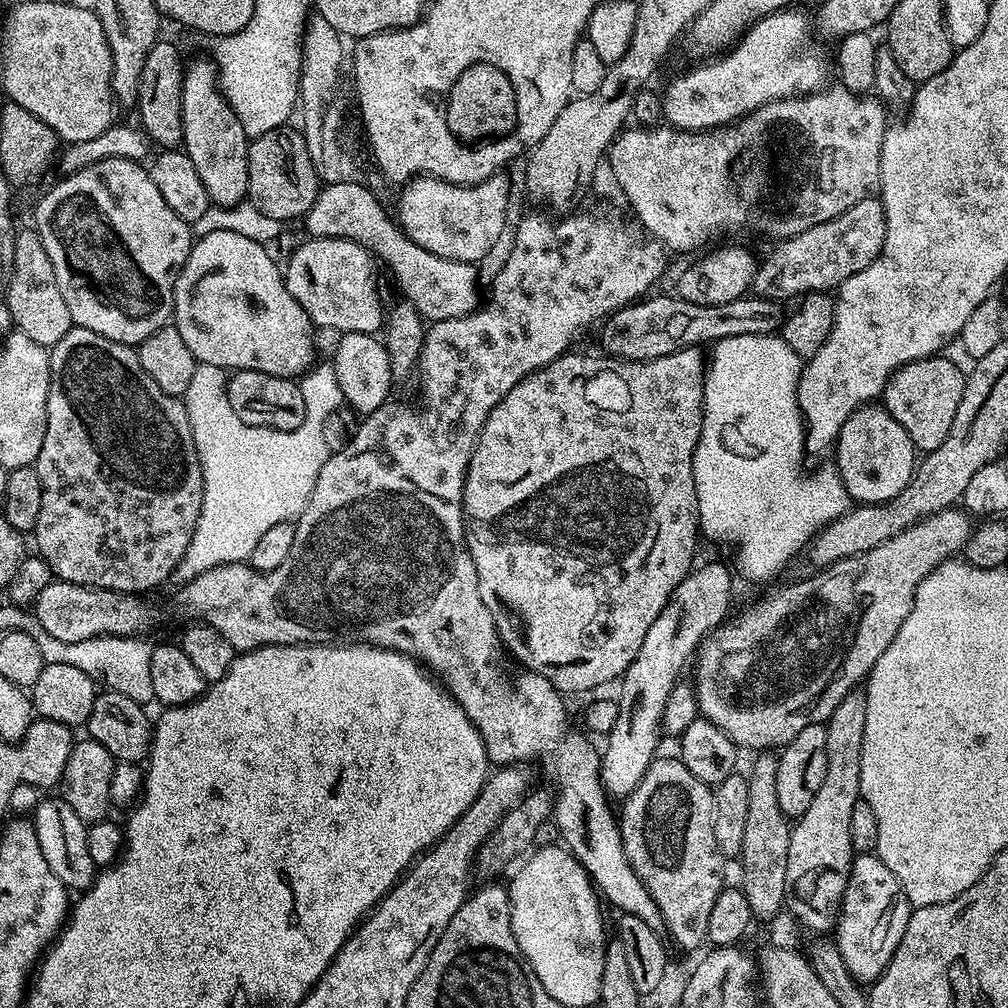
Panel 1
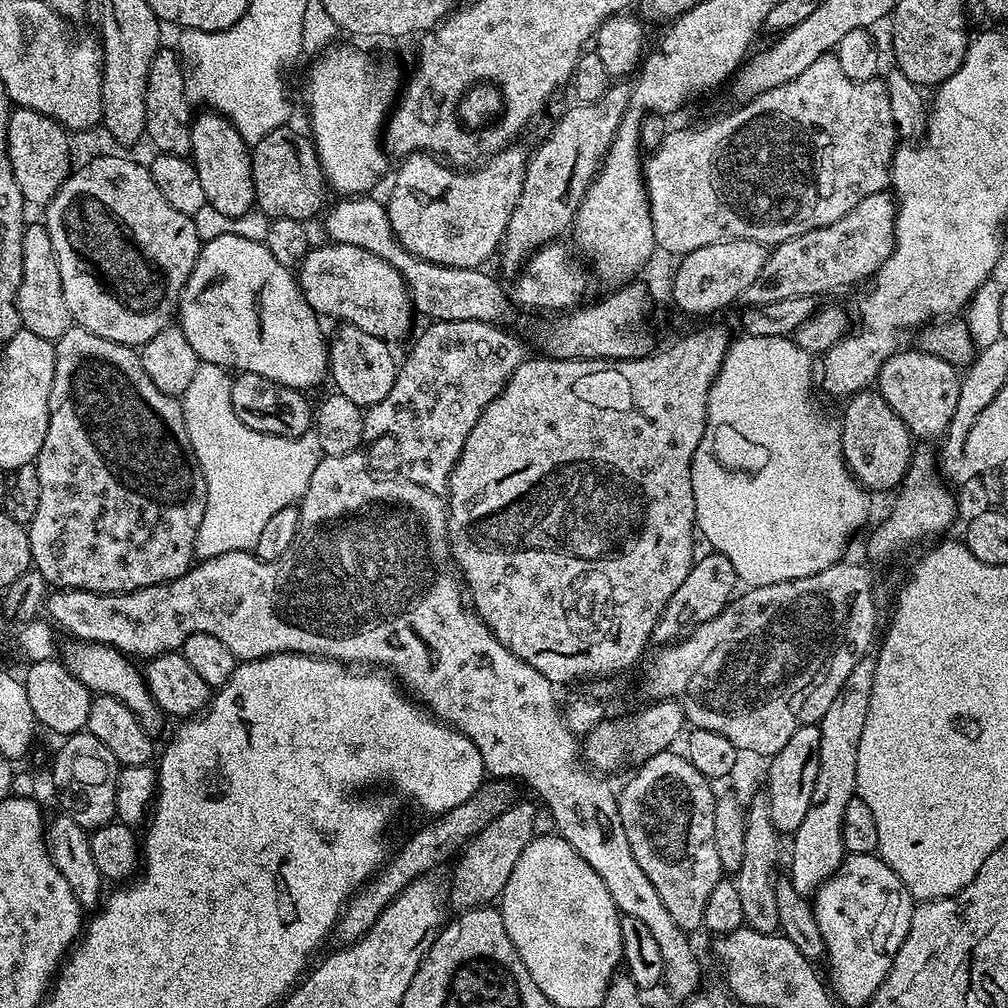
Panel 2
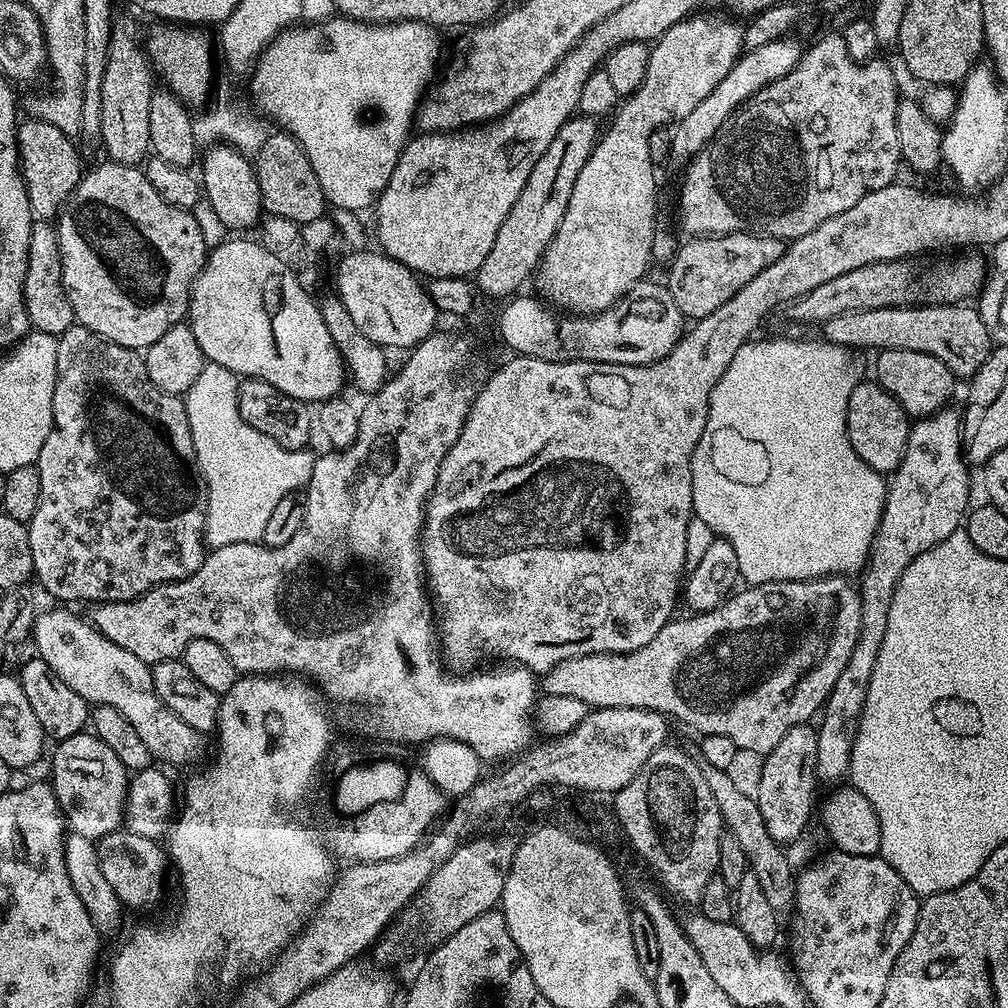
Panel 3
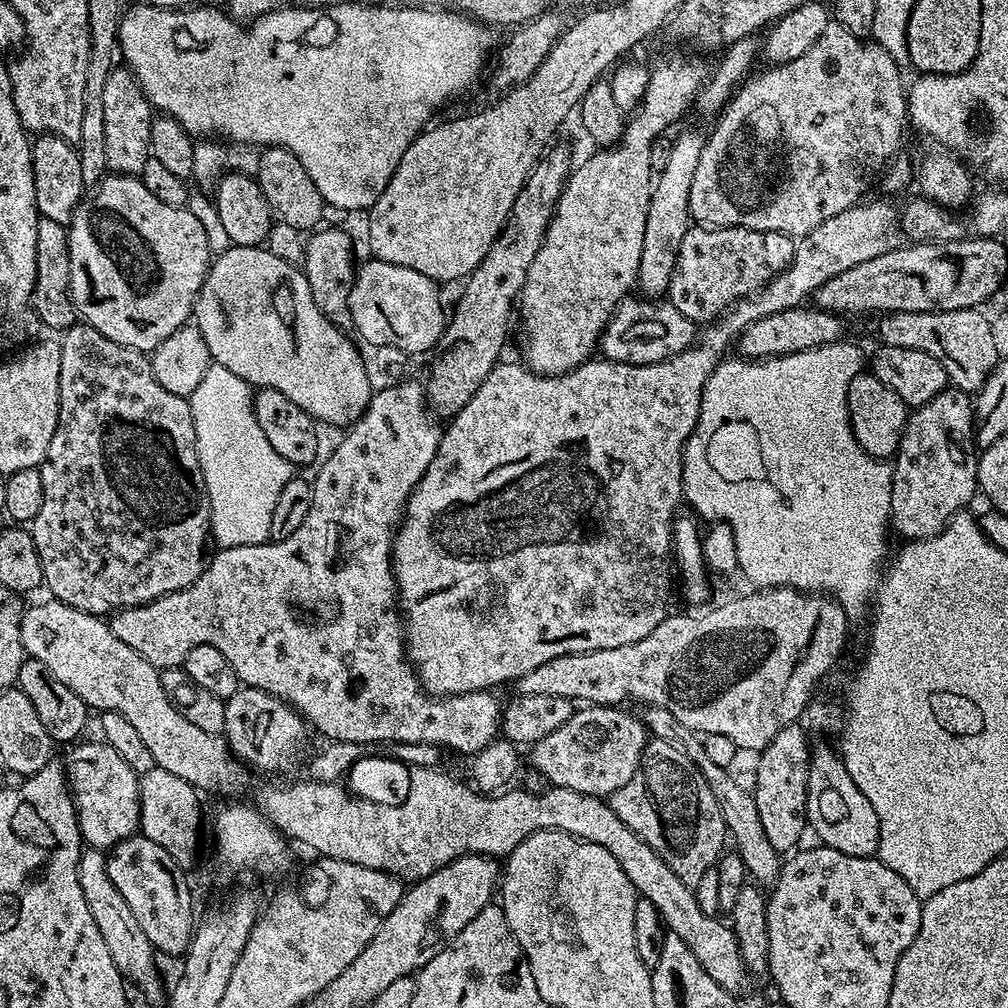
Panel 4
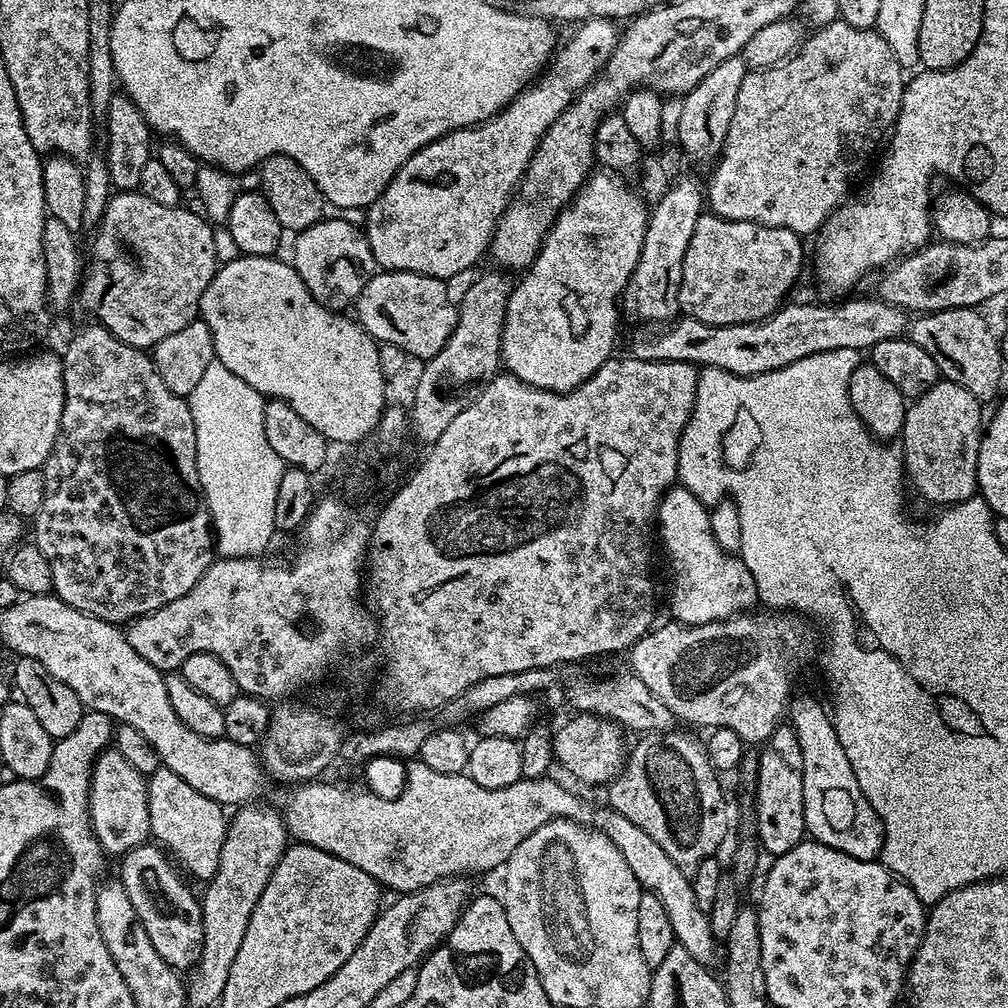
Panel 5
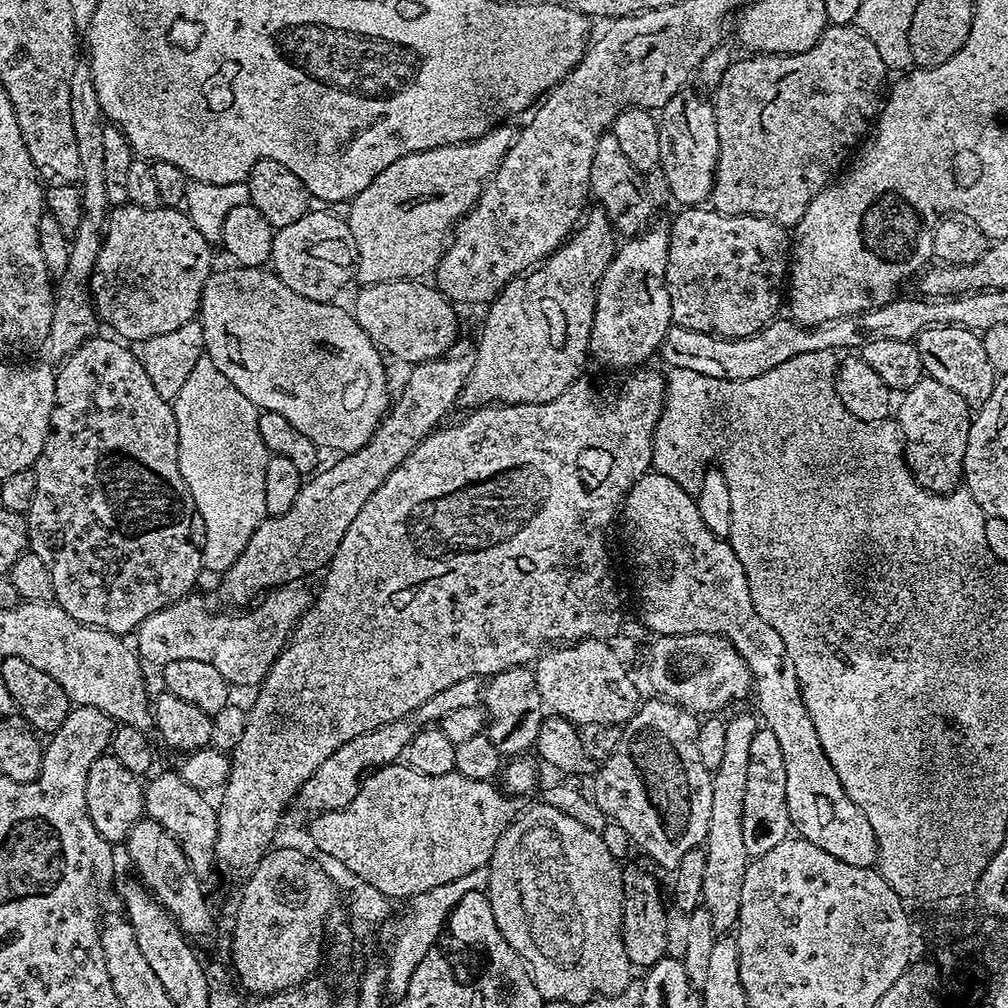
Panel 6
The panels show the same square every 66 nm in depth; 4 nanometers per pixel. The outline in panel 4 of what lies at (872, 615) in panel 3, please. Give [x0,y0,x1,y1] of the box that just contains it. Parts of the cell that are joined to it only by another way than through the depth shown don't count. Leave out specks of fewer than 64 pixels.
[890,386,978,541]

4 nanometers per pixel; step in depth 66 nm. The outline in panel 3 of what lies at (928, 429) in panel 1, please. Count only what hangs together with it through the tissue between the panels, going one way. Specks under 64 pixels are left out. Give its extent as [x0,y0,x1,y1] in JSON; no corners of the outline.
[875,348,958,418]

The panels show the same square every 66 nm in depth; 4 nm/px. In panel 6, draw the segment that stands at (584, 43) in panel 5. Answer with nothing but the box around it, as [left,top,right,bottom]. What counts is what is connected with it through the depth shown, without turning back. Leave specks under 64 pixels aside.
[350,126,514,286]

